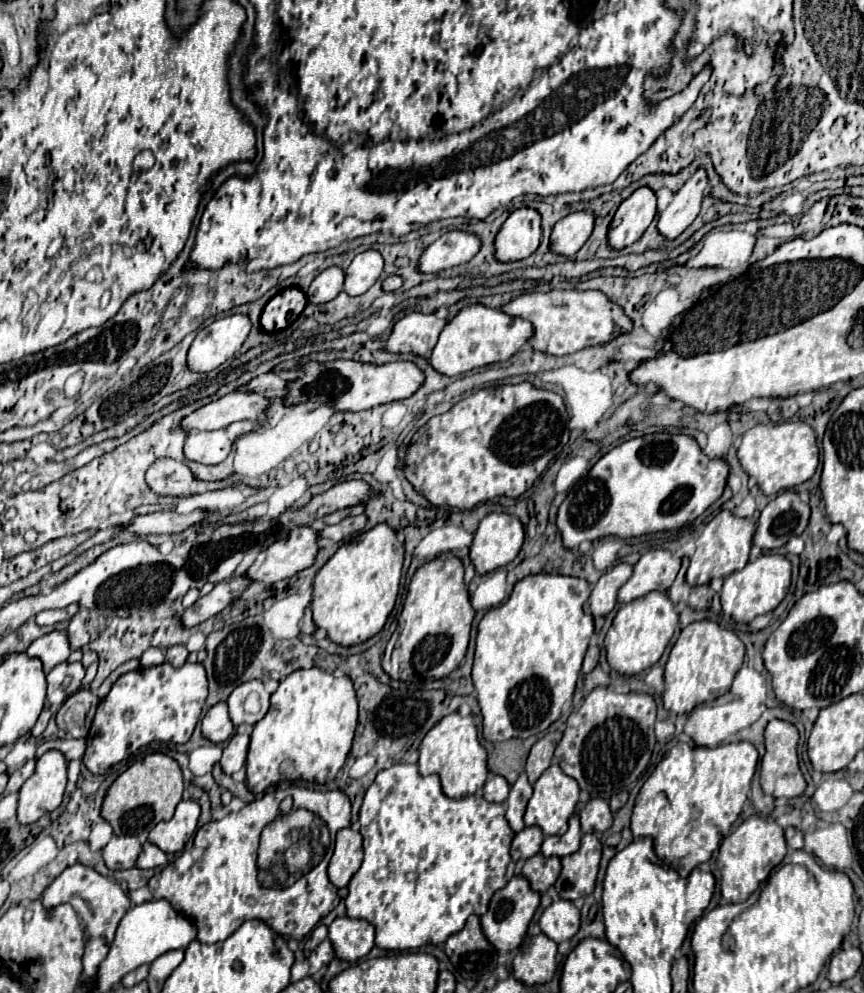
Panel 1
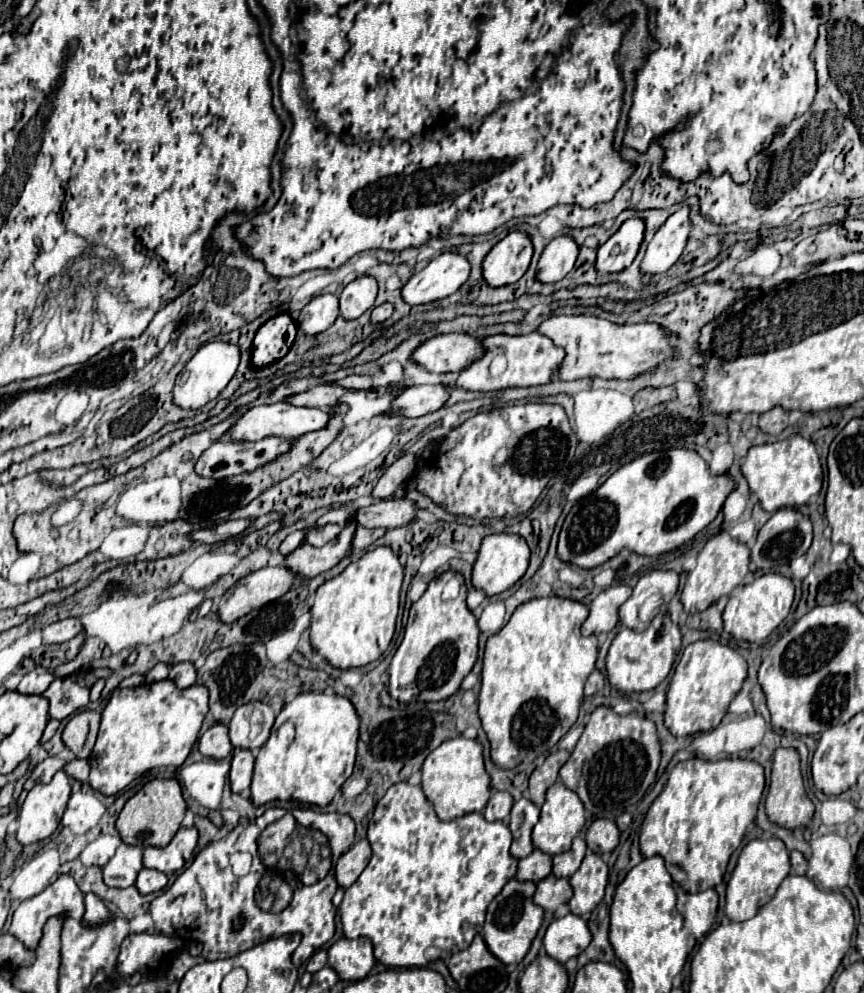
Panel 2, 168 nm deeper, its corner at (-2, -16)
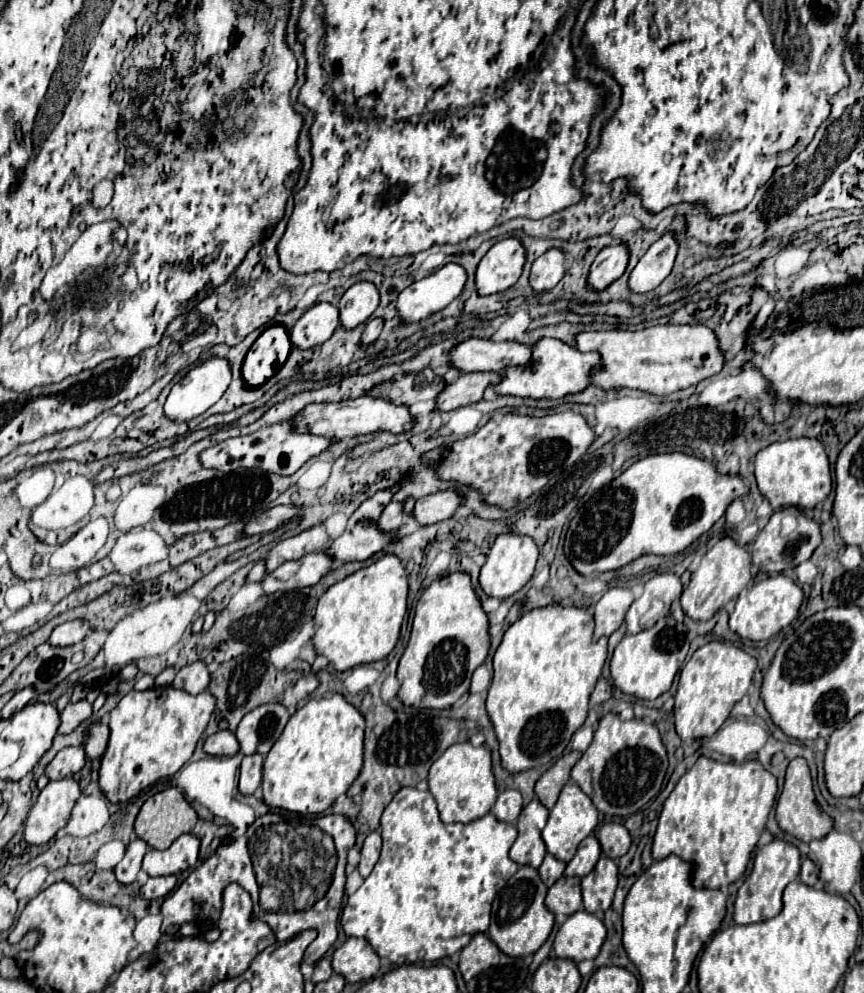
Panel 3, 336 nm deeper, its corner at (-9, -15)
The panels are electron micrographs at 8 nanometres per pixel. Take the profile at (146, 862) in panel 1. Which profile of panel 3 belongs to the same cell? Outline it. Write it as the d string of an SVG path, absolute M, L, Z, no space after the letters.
M169 875L169 877L149 877L147 883L141 887L141 897L143 899L159 899L159 897L165 897L173 891L177 883L177 877L175 875Z

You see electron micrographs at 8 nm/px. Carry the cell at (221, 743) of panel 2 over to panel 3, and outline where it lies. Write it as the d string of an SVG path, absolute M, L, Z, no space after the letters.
M225 729L225 731L213 733L205 739L203 751L207 755L235 755L235 753L239 753L239 743L237 743L235 733Z

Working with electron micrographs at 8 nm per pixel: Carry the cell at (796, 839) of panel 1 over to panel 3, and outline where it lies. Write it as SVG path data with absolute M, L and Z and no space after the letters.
M803 859L799 879L801 879L805 885L817 885L817 877L819 877L817 865L815 865L811 859Z

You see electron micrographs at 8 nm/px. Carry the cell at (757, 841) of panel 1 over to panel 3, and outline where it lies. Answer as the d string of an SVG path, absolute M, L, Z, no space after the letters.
M773 839L771 843L763 845L753 859L753 871L749 873L749 877L737 891L735 915L733 915L735 923L749 925L749 923L759 923L759 921L775 917L781 911L783 889L787 883L799 877L799 867L801 867L801 857L795 845L781 839Z

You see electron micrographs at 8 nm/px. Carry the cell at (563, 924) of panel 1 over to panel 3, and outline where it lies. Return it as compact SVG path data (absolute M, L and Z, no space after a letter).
M577 911L567 917L567 921L559 927L553 949L557 957L571 959L575 963L583 959L597 957L603 941L605 941L605 925L603 921L587 911Z

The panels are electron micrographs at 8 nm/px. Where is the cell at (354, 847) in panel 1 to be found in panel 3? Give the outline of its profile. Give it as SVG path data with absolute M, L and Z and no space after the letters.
M375 831L365 839L363 849L361 849L361 861L359 861L357 869L359 869L359 875L363 879L373 871L373 867L379 859L379 851L381 851L381 835Z

